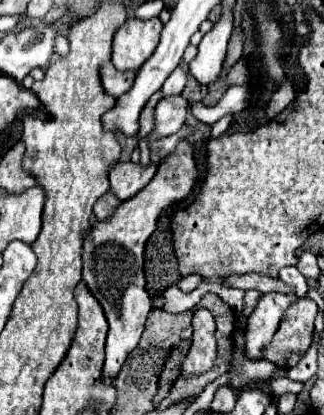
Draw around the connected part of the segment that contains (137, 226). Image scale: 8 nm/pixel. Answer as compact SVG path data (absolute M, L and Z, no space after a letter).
M180 141L176 151L168 155L154 179L132 199L122 201L116 211L104 219L96 221L84 235L84 253L82 253L82 281L88 285L92 295L102 303L106 319L110 323L106 339L106 363L104 377L116 377L130 355L138 345L144 331L146 317L150 313L150 295L144 287L144 243L156 229L156 221L164 209L172 203L188 197L196 181L196 165L192 157L192 147L188 141Z

